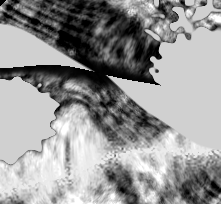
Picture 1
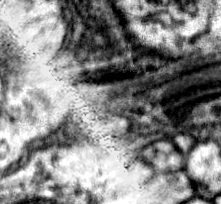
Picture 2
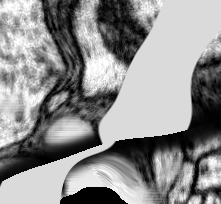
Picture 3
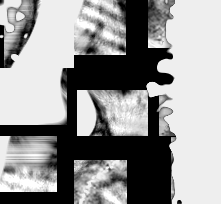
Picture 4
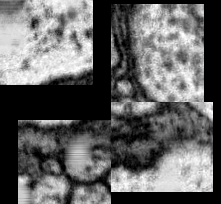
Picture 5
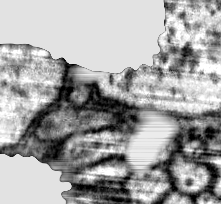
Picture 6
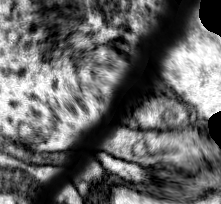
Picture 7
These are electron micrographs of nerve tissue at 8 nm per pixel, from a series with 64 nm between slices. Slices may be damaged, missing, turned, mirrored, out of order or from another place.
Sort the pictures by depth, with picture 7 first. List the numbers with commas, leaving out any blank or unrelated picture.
7, 6, 5, 4, 3, 2, 1

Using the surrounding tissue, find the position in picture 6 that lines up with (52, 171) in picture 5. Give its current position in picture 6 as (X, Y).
(199, 151)

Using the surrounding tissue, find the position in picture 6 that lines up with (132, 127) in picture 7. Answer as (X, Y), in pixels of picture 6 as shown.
(89, 129)

